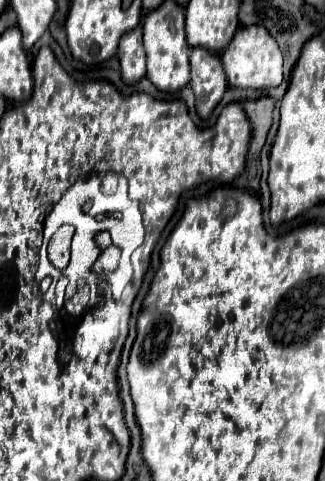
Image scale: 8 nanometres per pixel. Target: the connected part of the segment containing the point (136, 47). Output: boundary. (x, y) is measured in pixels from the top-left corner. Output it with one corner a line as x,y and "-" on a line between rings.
140,27
124,33
118,47
118,59
120,59
122,81
126,85
132,85
146,75
146,67
144,67
146,59
144,59
144,45
140,39

